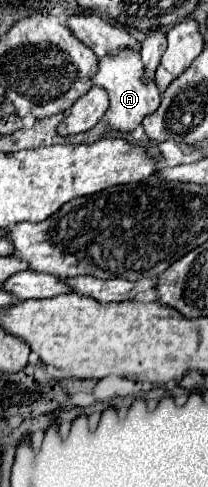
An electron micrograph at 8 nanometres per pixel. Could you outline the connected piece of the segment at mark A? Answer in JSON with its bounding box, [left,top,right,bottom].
[91,48,161,132]

